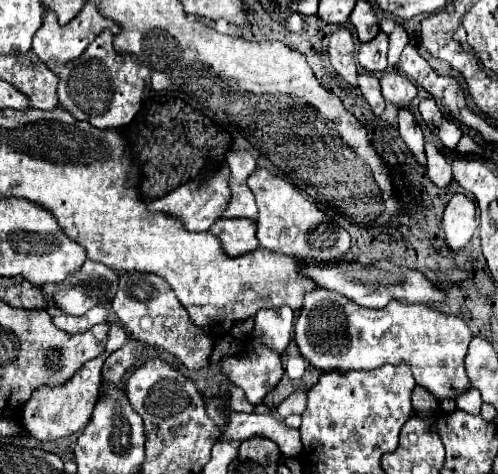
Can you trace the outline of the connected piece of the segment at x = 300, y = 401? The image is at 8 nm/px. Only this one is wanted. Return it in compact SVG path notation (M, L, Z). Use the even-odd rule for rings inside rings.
M296 392L292 396L288 396L288 400L284 400L276 412L280 418L286 418L290 414L304 414L304 408L306 408L306 392Z

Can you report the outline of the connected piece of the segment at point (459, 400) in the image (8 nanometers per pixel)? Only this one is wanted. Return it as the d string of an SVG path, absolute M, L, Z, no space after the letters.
M468 388L466 392L460 392L456 398L456 408L470 412L470 414L480 414L480 406L482 406L482 398L480 392L476 388Z

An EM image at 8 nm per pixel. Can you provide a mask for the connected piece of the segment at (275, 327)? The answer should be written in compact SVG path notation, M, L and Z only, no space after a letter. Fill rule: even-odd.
M288 306L260 310L254 316L252 338L260 344L276 348L276 352L286 350L292 334L294 334L294 312Z

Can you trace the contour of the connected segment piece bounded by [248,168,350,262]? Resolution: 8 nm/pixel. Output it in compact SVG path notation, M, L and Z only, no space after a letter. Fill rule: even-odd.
M256 168L248 178L248 188L256 196L258 204L258 242L260 246L290 254L304 260L326 262L330 258L340 258L350 250L350 234L340 228L332 218L328 218L314 202L304 198L300 190L280 176L274 176L266 168Z

